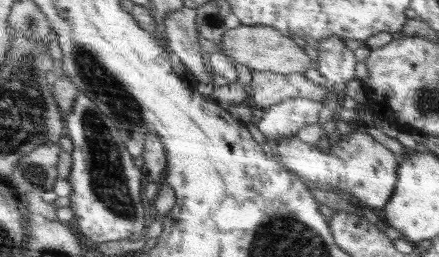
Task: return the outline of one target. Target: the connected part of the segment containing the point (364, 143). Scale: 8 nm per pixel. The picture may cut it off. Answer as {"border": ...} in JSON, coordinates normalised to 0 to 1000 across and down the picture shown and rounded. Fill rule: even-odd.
{"border":[[[809,482],[800,506],[800,525],[779,529],[777,541],[763,560],[754,564],[749,591],[733,591],[722,580],[722,568],[706,568],[681,545],[674,529],[647,529],[631,553],[633,599],[629,615],[636,626],[642,658],[654,654],[706,720],[729,724],[738,735],[756,735],[774,755],[793,755],[811,782],[827,798],[847,809],[866,829],[877,798],[884,794],[891,759],[895,755],[904,708],[904,658],[911,642],[911,611],[907,611],[891,584],[856,553],[841,518],[820,510]]]}

